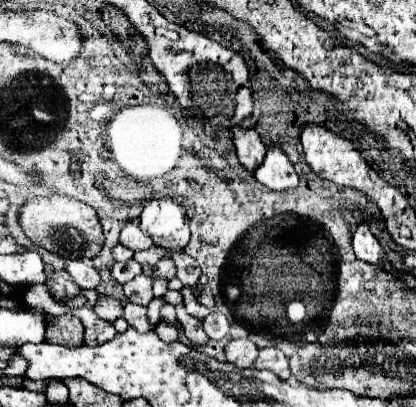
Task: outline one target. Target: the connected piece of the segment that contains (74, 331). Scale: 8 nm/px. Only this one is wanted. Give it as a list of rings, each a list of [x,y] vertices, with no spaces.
[[[72,314],[50,316],[50,320],[46,322],[46,342],[74,348],[82,344],[82,336],[84,336],[82,322]]]

